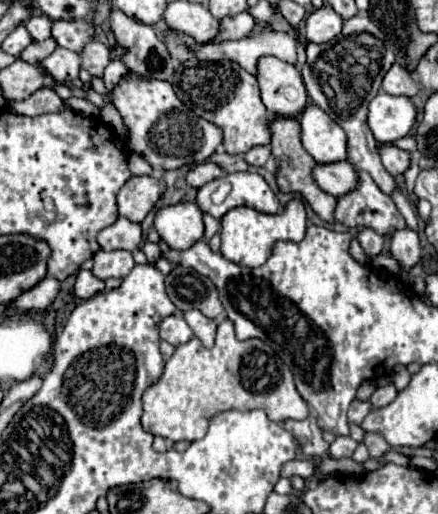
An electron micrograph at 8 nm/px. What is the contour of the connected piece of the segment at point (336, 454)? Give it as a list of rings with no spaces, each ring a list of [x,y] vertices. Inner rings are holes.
[[[336,437],[336,441],[330,445],[328,455],[332,459],[344,459],[344,457],[352,457],[354,449],[358,447],[358,443],[352,437]]]

